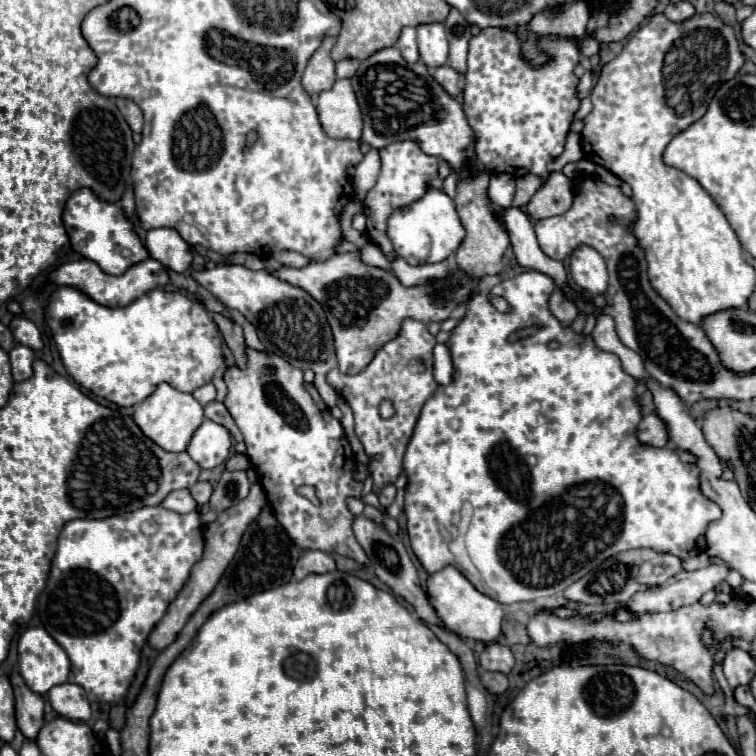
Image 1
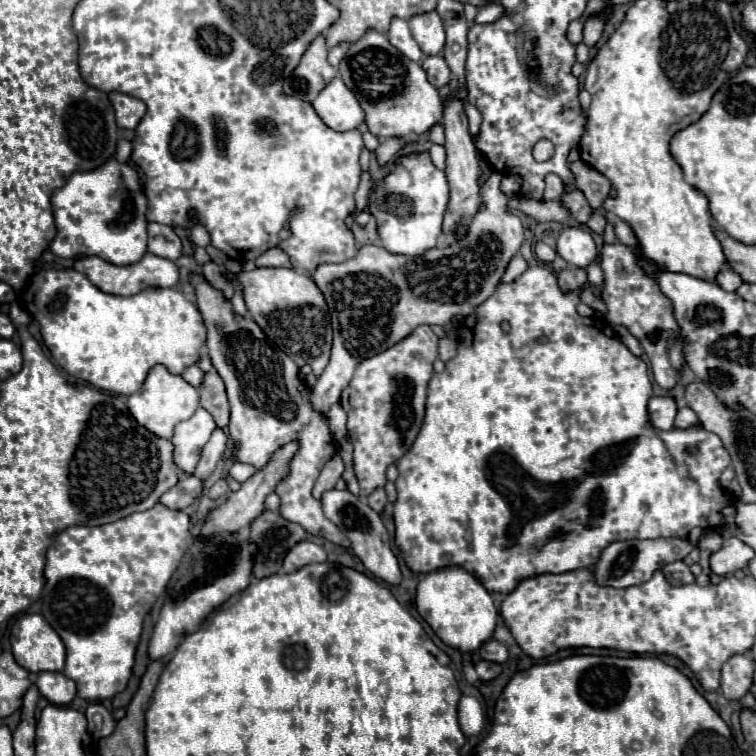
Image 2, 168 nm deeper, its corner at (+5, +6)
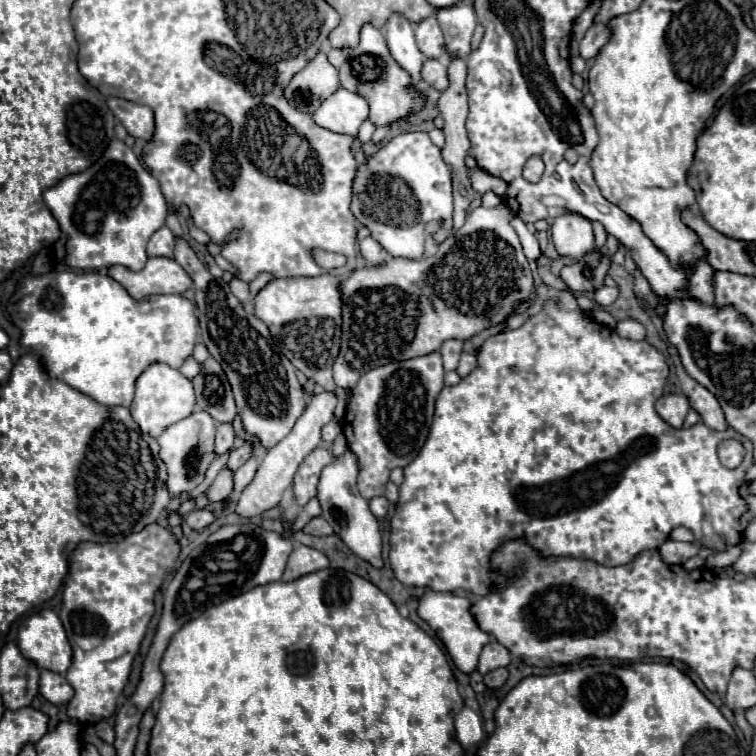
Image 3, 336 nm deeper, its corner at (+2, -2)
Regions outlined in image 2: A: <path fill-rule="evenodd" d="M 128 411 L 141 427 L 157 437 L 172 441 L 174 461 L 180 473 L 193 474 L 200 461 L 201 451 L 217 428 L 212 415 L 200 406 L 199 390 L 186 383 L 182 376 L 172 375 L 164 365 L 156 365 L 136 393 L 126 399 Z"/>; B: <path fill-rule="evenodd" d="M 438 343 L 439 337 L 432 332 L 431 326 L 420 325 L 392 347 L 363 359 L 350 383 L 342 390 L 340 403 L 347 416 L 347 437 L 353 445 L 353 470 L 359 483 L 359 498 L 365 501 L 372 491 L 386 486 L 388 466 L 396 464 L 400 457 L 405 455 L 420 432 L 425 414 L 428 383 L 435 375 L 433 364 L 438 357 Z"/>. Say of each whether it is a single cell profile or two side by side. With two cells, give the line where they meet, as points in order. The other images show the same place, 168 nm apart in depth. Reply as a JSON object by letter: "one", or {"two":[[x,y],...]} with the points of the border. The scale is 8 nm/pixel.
{"A":{"two":[[199,405],[188,418],[180,421],[174,427],[171,439]]},"B":"one"}

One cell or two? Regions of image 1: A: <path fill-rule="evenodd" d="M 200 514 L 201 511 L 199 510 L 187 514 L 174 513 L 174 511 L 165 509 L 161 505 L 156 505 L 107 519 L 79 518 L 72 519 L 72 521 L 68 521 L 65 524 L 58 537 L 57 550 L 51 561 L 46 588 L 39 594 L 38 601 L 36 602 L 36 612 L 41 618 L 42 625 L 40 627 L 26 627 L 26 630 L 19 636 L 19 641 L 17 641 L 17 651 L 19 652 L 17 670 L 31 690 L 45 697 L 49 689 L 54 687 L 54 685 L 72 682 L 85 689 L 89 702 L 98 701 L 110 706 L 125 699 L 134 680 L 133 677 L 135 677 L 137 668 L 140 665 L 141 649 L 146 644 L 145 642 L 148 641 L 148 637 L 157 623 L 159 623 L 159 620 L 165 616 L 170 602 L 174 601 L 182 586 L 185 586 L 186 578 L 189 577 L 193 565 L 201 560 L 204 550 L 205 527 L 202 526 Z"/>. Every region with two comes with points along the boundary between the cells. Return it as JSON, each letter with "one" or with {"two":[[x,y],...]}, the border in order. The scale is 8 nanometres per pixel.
{"A":{"two":[[41,625],[68,657],[70,663],[67,676],[68,681]]}}

